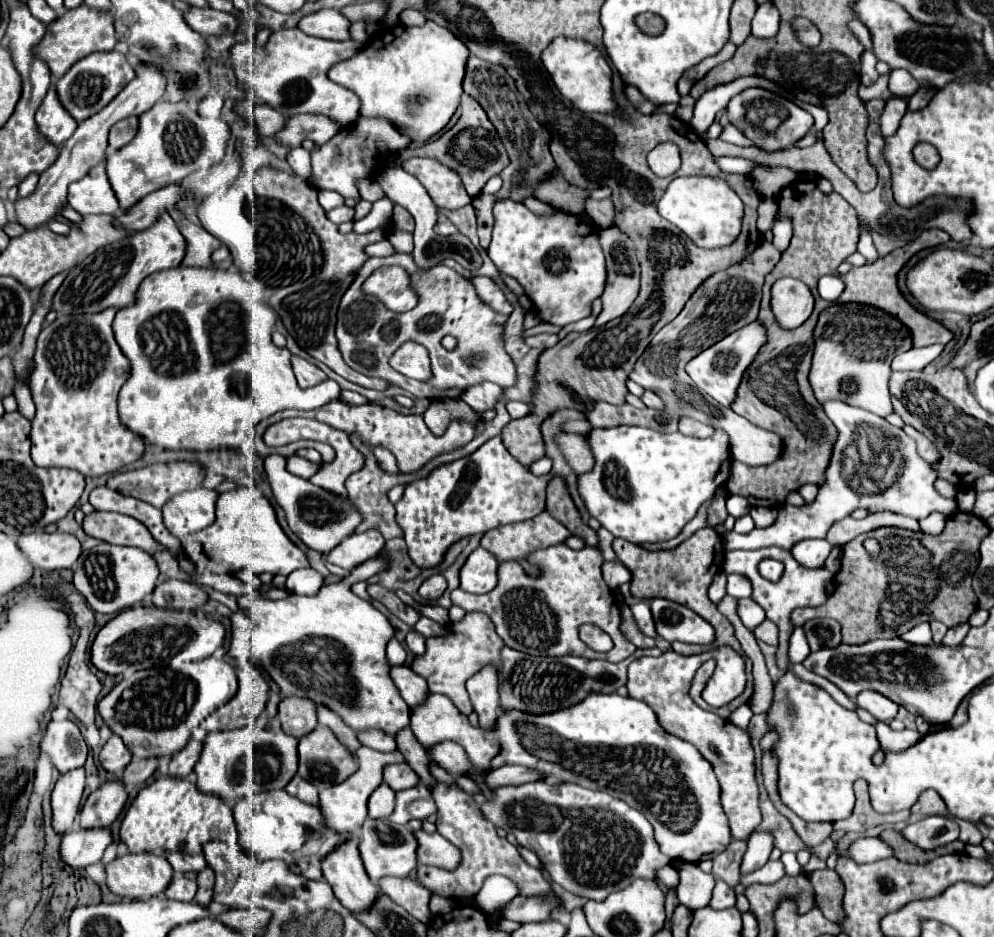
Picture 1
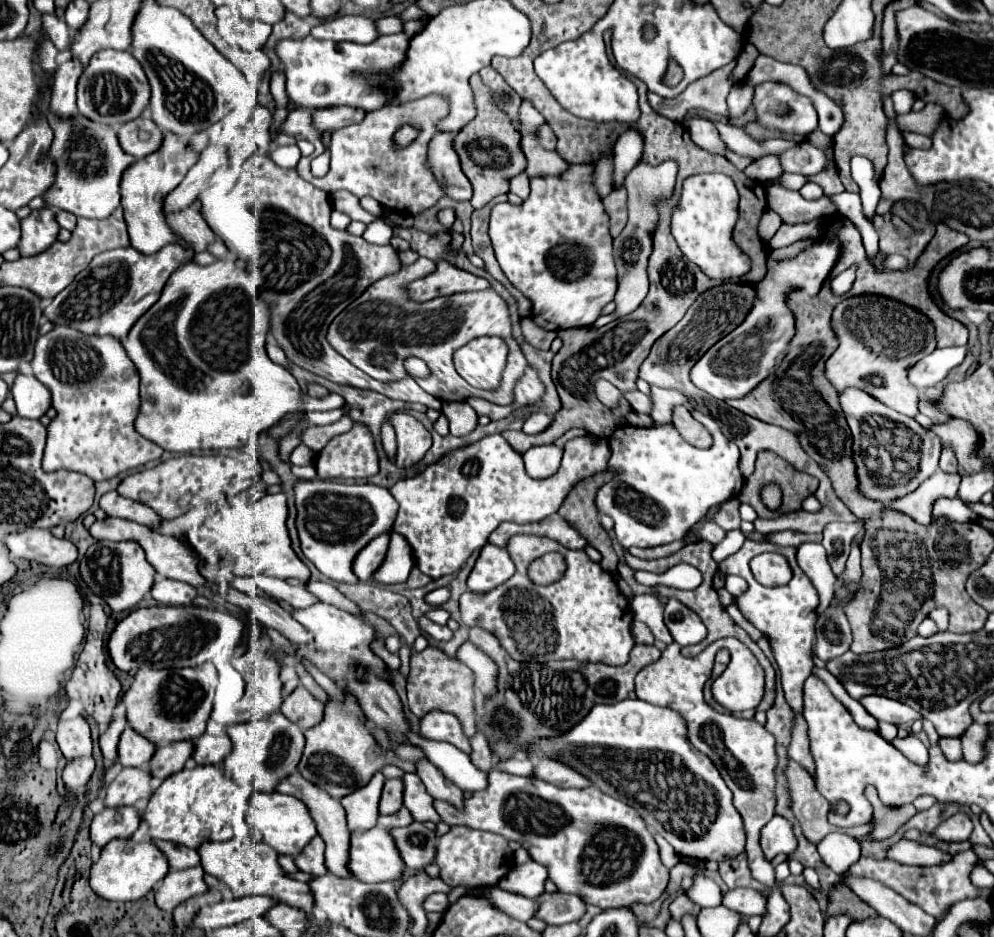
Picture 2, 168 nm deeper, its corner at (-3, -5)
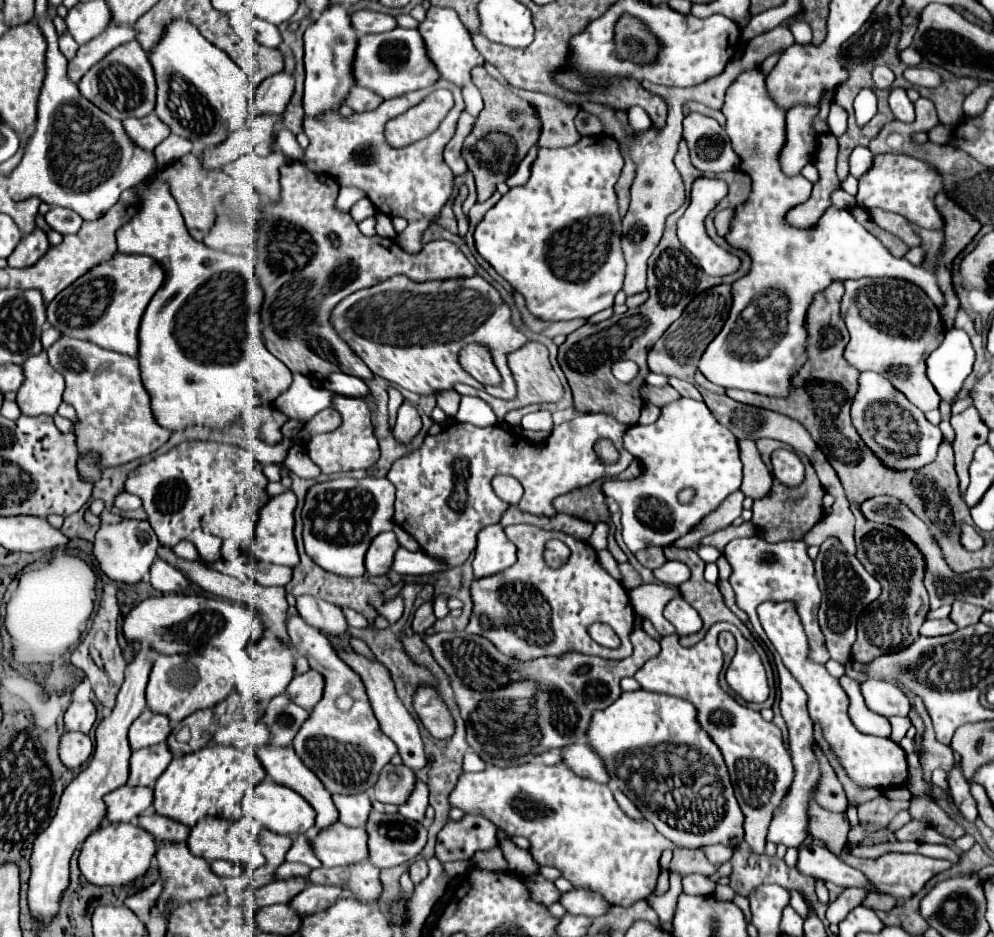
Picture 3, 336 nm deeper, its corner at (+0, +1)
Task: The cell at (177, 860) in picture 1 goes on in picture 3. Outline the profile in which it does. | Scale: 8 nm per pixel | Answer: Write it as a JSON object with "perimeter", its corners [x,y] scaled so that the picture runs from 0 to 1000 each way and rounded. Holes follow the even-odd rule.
{"perimeter":[[[159,868],[141,870],[139,880],[147,885],[153,893],[163,895],[163,898],[187,898],[191,889],[187,880],[181,880],[179,876],[173,876],[171,872],[161,872]]]}

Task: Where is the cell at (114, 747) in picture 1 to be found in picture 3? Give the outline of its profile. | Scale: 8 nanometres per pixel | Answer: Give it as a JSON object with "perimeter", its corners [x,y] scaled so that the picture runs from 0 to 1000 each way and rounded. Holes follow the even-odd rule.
{"perimeter":[[[147,757],[143,761],[143,765],[139,765],[131,774],[131,782],[129,782],[131,797],[133,797],[133,801],[137,801],[143,797],[163,793],[169,789],[171,780],[173,780],[173,774],[171,774],[169,765],[165,765],[163,761],[153,761],[151,757]]]}

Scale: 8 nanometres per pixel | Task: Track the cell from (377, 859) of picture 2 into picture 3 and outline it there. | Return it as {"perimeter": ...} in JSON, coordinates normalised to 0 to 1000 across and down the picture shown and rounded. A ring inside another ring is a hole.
{"perimeter":[[[338,878],[326,885],[326,889],[318,889],[310,898],[326,925],[354,923],[370,917],[370,893],[364,883],[352,885],[344,878]]]}

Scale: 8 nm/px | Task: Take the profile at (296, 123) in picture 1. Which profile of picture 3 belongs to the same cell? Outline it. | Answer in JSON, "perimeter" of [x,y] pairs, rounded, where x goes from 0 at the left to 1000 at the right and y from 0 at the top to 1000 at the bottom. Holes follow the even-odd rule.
{"perimeter":[[[356,91],[350,106],[348,106],[348,112],[354,114],[358,121],[364,121],[364,118],[374,118],[378,116],[386,106],[384,104],[378,104],[378,99],[374,99],[372,95],[366,95],[362,91]]]}

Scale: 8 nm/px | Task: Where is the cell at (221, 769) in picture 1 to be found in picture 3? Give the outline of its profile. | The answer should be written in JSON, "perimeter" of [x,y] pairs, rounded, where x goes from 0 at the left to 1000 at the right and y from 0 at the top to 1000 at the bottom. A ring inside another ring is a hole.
{"perimeter":[[[288,740],[276,744],[270,750],[272,757],[272,780],[274,780],[274,793],[276,795],[292,795],[296,784],[300,782],[302,774],[308,769],[310,761]]]}

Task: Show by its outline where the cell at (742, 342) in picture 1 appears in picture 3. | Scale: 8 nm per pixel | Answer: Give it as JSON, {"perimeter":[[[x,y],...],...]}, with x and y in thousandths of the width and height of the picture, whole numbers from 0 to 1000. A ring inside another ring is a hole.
{"perimeter":[[[765,74],[744,78],[730,95],[726,121],[736,159],[744,168],[744,180],[757,189],[757,206],[753,215],[738,221],[734,247],[728,255],[734,264],[751,268],[757,276],[757,285],[753,293],[736,302],[734,338],[704,383],[704,396],[716,409],[765,422],[791,424],[797,402],[811,379],[811,353],[807,349],[811,330],[819,315],[839,300],[905,296],[930,308],[942,326],[950,326],[950,315],[938,289],[922,285],[909,274],[899,274],[851,223],[833,221],[823,238],[813,244],[791,238],[791,227],[815,210],[817,195],[807,187],[793,189],[785,180],[783,165],[789,157],[791,118],[773,104],[771,80]]]}

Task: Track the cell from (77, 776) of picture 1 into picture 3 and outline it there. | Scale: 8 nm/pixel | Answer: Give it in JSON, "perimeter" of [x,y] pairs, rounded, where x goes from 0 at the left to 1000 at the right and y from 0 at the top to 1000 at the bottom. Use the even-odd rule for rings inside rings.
{"perimeter":[[[64,780],[62,789],[60,789],[60,810],[62,810],[62,814],[64,814],[66,819],[76,821],[76,819],[80,819],[82,814],[87,814],[91,806],[93,806],[91,784]]]}

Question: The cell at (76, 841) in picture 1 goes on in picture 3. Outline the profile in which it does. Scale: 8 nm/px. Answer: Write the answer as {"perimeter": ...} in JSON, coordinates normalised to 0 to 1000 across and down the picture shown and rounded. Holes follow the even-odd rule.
{"perimeter":[[[123,838],[121,842],[109,846],[105,855],[109,859],[107,874],[111,878],[133,876],[135,872],[143,870],[153,859],[153,840]]]}

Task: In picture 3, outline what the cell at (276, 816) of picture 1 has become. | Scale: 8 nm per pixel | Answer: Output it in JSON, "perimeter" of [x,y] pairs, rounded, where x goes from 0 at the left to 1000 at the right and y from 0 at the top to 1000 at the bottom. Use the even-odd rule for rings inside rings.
{"perimeter":[[[270,831],[256,840],[256,851],[254,872],[262,878],[262,883],[284,891],[308,889],[312,883],[316,883],[318,866],[292,840]]]}

